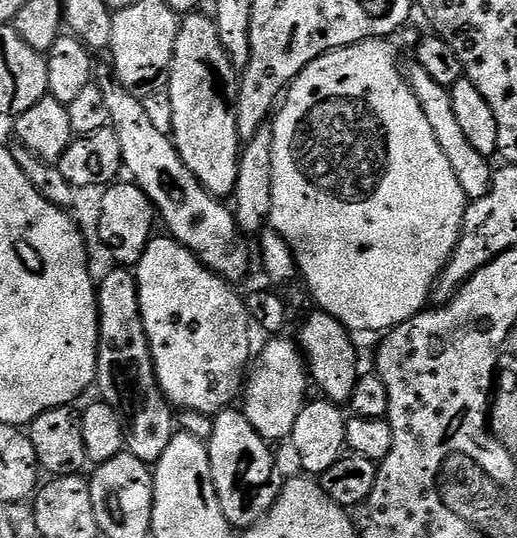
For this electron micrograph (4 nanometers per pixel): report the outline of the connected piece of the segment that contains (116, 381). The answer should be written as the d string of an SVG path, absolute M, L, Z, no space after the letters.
M127 268L108 269L93 296L99 309L99 351L94 381L97 386L99 382L99 390L103 393L100 395L119 411L126 453L154 464L161 460L165 448L169 448L169 440L173 440L177 433L177 418L155 375L149 336L145 336L145 320L141 320L139 285L134 273Z

